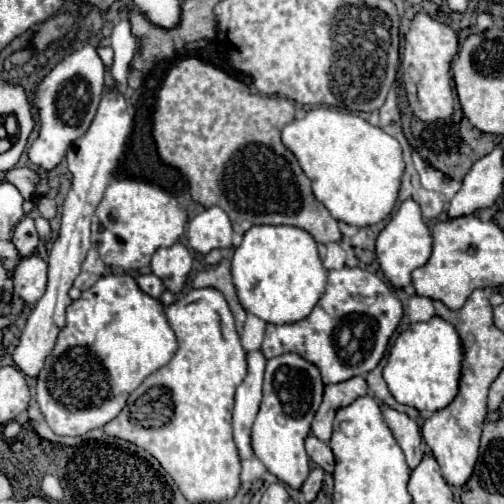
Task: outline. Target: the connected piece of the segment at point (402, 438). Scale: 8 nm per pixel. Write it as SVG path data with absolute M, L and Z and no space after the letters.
M382 404L382 410L384 410L384 420L390 426L390 430L394 432L394 438L400 444L408 466L416 468L424 456L422 448L420 448L422 436L420 436L418 424L412 418L408 418L406 414L400 414L400 412L384 406L384 404Z

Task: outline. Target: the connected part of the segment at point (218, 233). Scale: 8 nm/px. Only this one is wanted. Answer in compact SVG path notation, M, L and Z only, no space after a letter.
M212 206L194 216L188 224L188 244L200 254L208 254L214 248L230 248L232 224L226 212L218 206Z

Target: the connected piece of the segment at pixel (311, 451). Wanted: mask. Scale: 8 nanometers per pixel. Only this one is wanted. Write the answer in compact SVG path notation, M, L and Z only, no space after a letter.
M310 434L306 438L306 452L310 456L310 460L320 466L324 472L332 474L334 472L334 454L330 450L328 444L324 444L322 440L318 440L314 434Z

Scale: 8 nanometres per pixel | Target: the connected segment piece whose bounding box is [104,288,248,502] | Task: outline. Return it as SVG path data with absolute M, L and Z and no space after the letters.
M200 288L170 304L166 320L178 338L174 358L130 394L124 410L104 426L104 432L148 450L172 476L186 500L234 498L240 488L240 458L232 440L230 418L234 392L248 366L234 317L216 288Z

